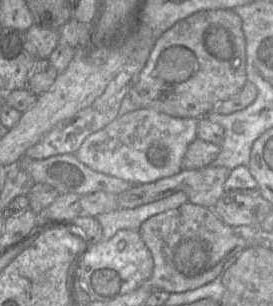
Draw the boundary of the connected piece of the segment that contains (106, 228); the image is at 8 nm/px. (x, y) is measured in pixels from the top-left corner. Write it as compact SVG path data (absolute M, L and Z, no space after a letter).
M177 192L162 200L133 209L117 209L113 212L100 214L96 220L102 227L102 241L109 241L120 230L138 232L142 223L150 217L176 209L187 202L186 194Z

